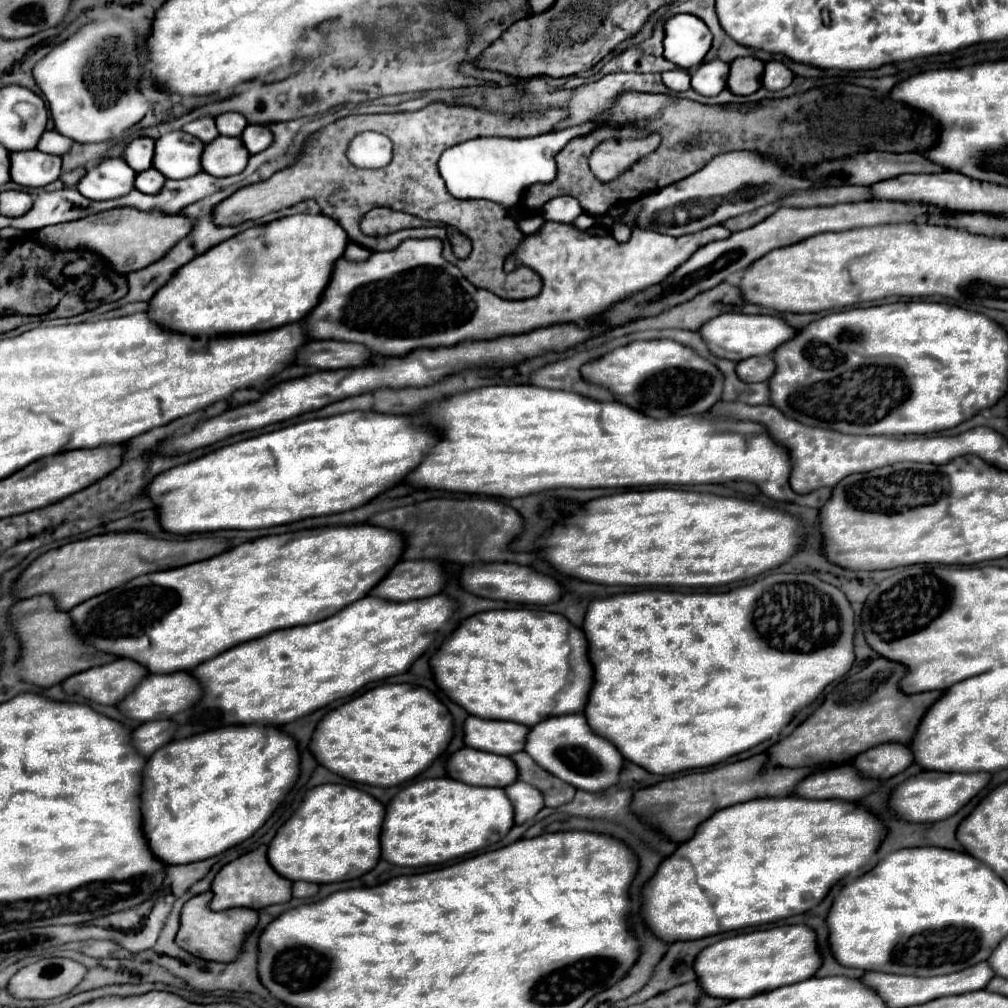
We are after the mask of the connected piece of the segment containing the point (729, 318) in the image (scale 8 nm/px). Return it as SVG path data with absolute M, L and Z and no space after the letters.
M722 314L718 318L712 318L710 322L706 322L700 328L700 334L704 338L704 342L708 344L710 352L714 356L726 358L726 360L746 360L752 356L766 356L766 354L774 354L778 346L790 342L798 330L794 326L790 326L786 320L778 318L778 316L770 316L770 314Z

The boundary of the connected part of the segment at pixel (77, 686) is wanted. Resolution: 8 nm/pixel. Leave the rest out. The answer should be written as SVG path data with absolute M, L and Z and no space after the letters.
M118 658L110 664L90 668L86 672L66 678L62 684L70 694L82 694L84 698L98 704L118 704L122 702L138 684L148 676L148 668L130 660Z

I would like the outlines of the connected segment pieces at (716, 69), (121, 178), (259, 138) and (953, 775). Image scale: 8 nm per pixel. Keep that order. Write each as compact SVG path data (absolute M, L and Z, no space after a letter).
M712 60L700 64L692 72L692 88L702 96L718 96L726 88L730 64L722 60Z
M122 158L102 160L78 182L78 190L90 200L114 200L134 190L136 172Z
M252 124L242 132L242 142L250 154L258 154L274 142L274 134L266 126L254 126Z
M926 770L918 776L902 782L890 798L890 806L898 812L898 816L912 822L936 822L956 814L964 804L968 804L982 788L988 786L992 774L986 772L936 772Z

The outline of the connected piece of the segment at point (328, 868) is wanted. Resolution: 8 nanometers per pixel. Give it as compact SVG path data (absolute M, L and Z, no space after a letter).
M348 784L312 788L294 816L278 830L268 846L270 864L288 880L318 878L316 884L354 880L370 872L380 860L380 832L386 808L374 796Z

